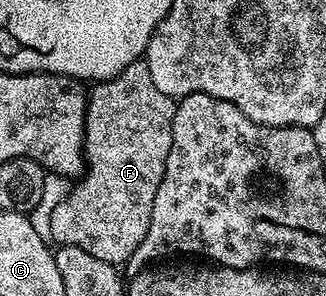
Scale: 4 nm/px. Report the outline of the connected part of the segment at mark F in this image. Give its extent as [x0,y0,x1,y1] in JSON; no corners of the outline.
[50,61,176,265]

